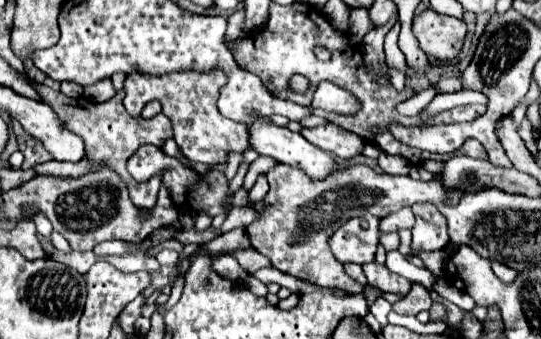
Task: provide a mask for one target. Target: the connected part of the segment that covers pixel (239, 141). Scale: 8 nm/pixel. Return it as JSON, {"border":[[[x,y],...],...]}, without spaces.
{"border":[[[135,72],[125,80],[123,104],[131,116],[141,116],[141,110],[147,102],[161,102],[163,114],[173,124],[173,138],[179,150],[193,162],[215,166],[225,160],[225,154],[229,150],[247,150],[247,126],[225,118],[217,108],[221,84],[225,84],[225,76],[221,76],[221,72],[171,72],[165,78]]]}

